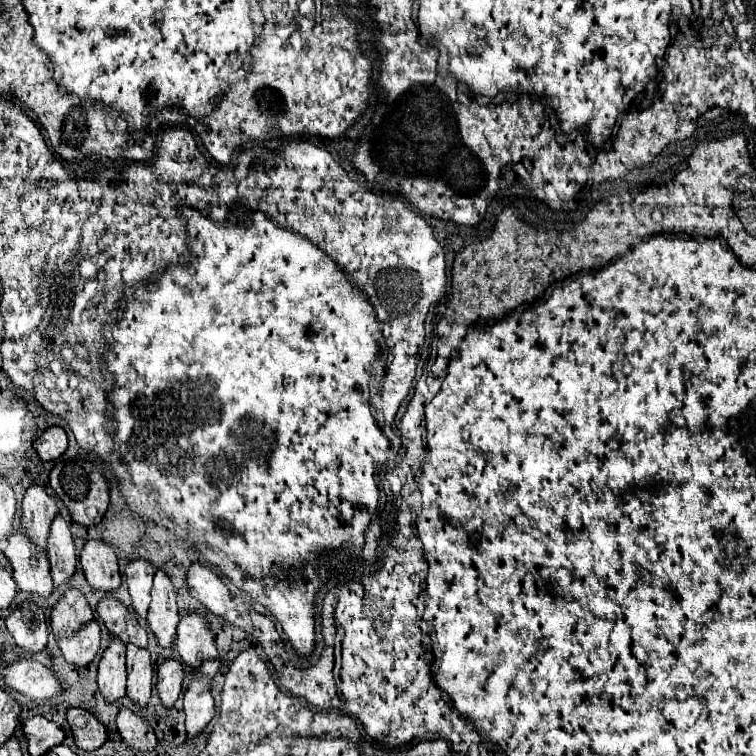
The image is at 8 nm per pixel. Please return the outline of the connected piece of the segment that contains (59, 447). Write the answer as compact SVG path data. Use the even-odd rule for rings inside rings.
M48 427L36 441L34 449L38 451L40 459L44 461L54 461L58 459L68 447L68 435L62 427Z

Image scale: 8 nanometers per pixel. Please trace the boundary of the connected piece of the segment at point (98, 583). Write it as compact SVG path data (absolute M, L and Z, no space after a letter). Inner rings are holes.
M102 539L86 541L86 545L82 547L82 553L80 553L80 565L82 565L86 581L92 585L92 589L114 591L122 583L116 553Z

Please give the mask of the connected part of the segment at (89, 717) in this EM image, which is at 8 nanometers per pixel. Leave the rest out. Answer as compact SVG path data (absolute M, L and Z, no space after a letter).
M72 707L68 711L68 723L70 723L70 729L74 733L76 745L84 751L94 751L108 741L106 725L100 723L98 717L86 709Z

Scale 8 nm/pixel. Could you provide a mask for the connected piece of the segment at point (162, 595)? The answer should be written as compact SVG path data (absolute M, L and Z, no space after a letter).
M158 569L154 575L152 585L152 603L148 609L148 625L152 633L156 635L160 647L172 647L176 625L180 621L178 607L176 607L176 589L170 581L170 577Z

